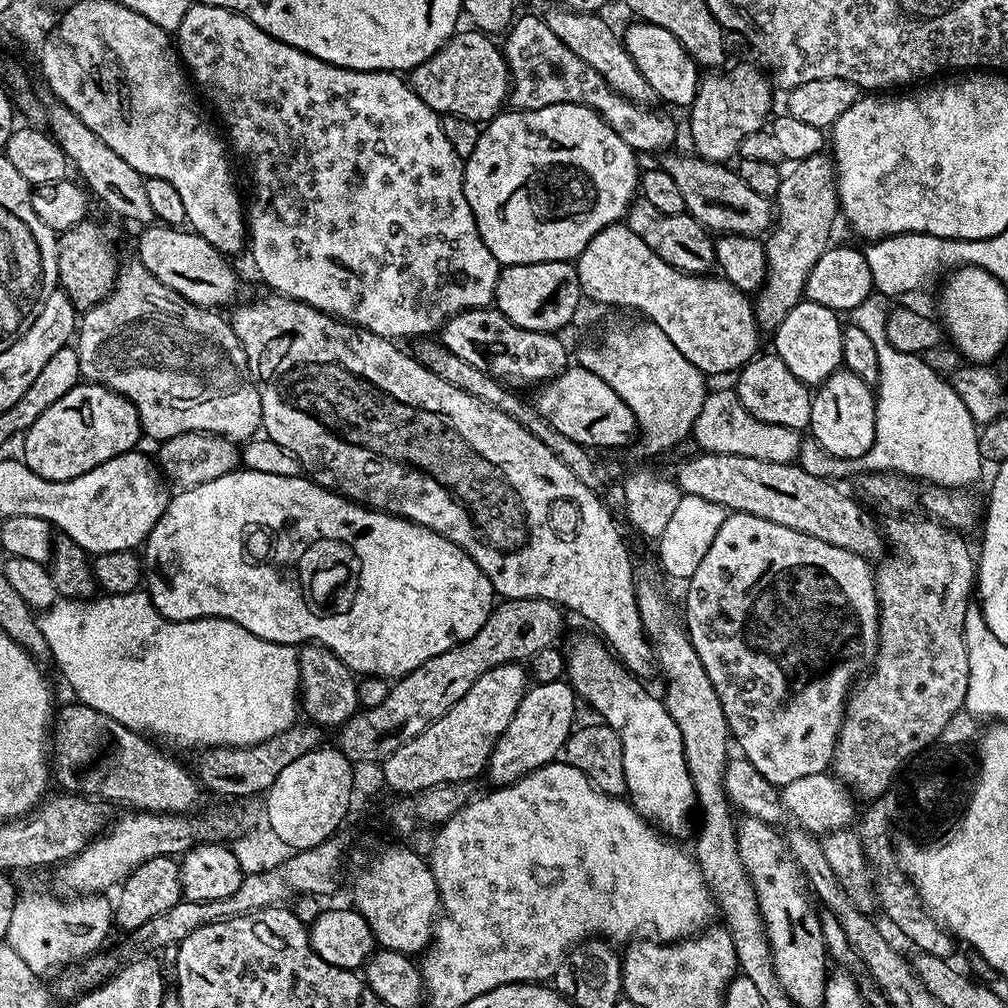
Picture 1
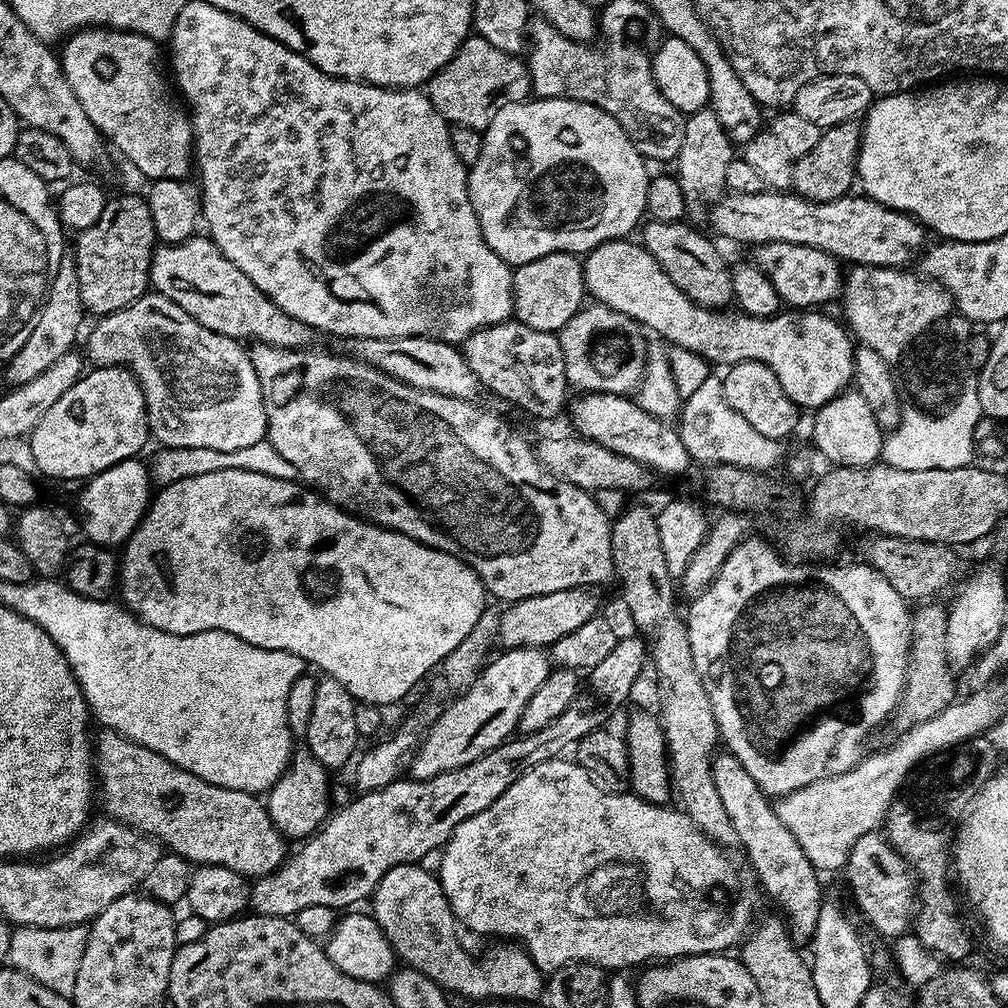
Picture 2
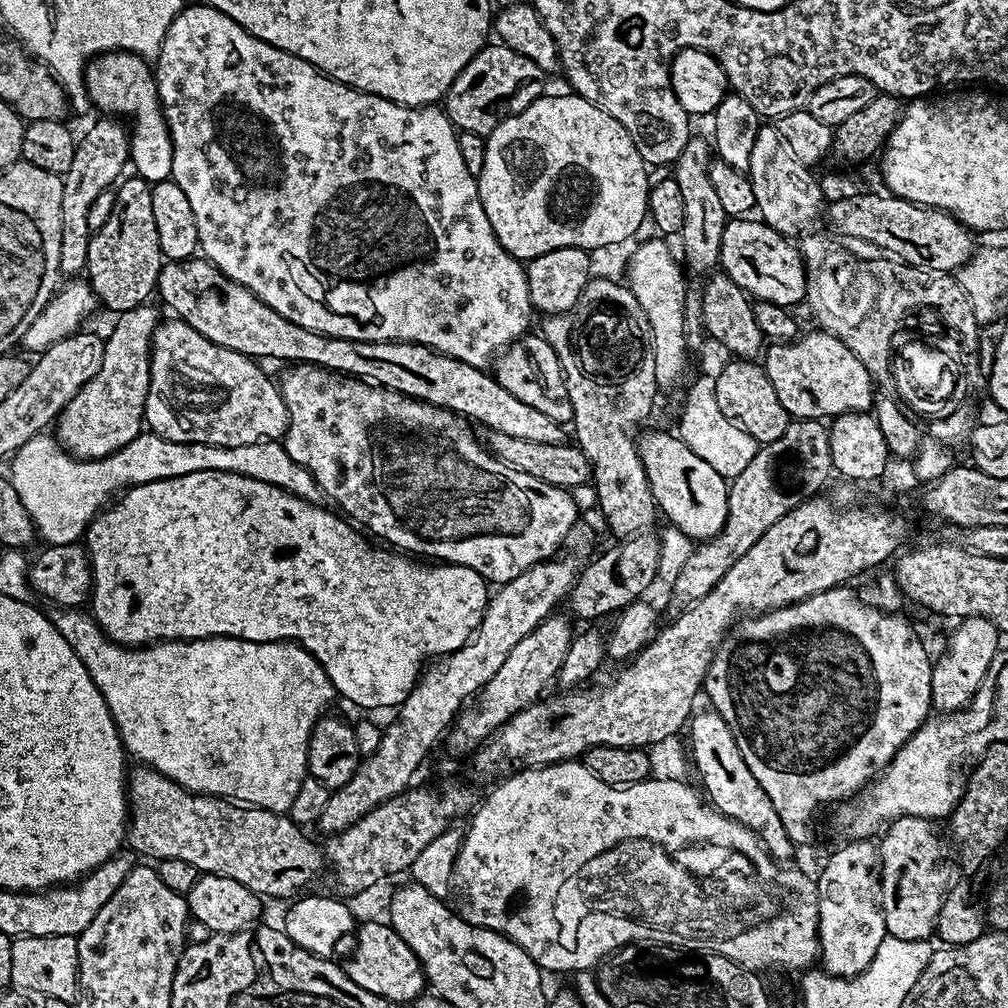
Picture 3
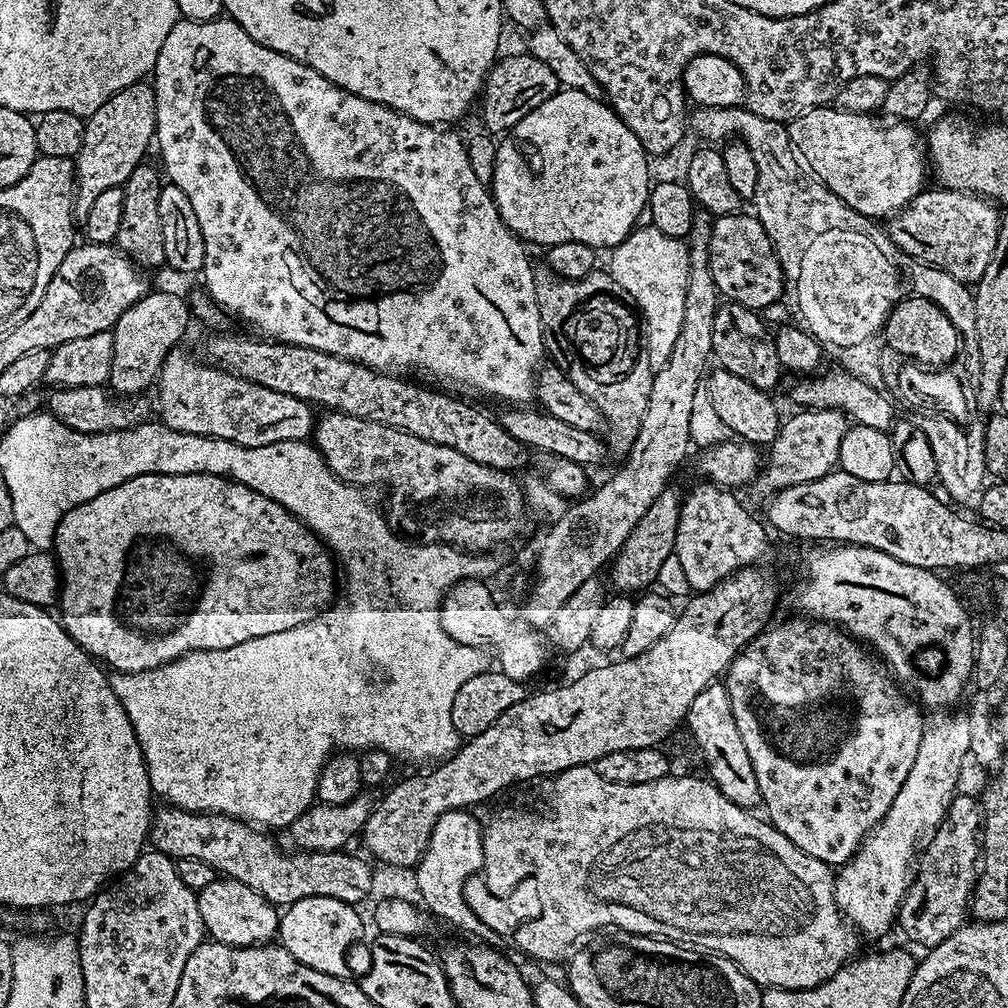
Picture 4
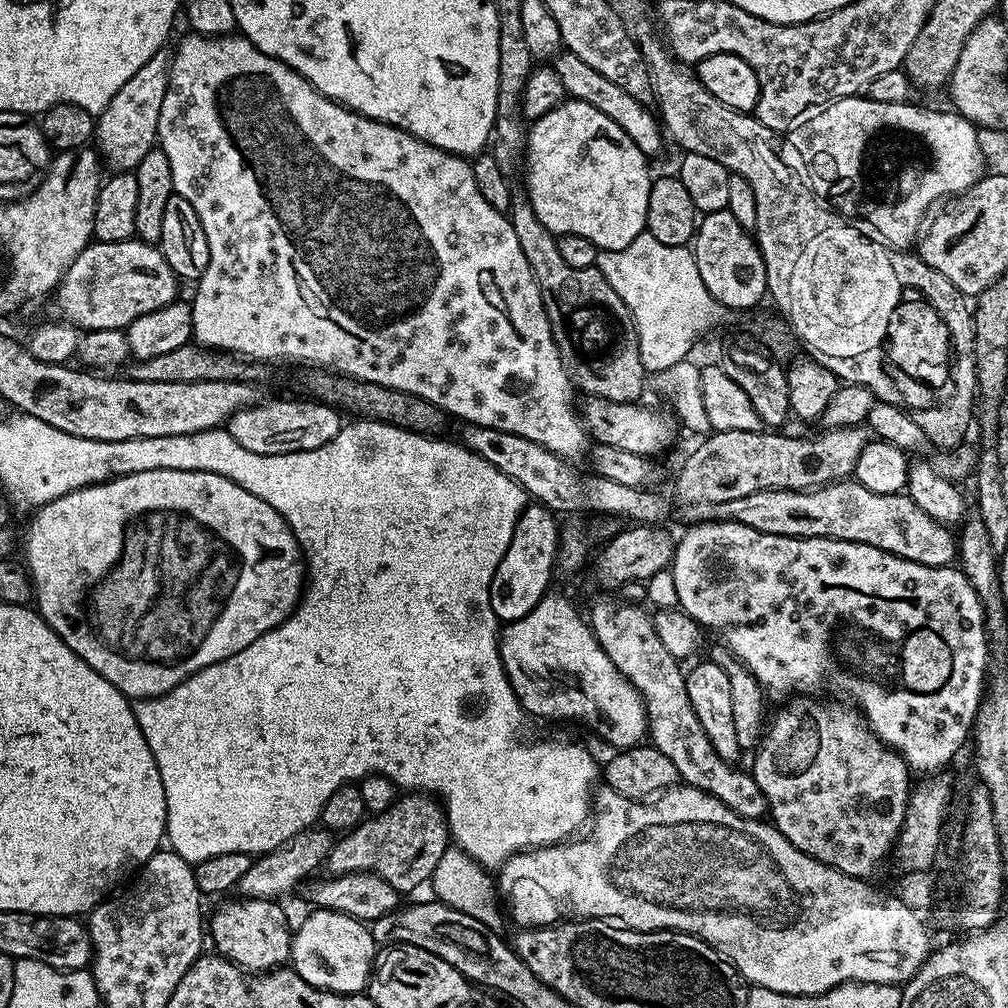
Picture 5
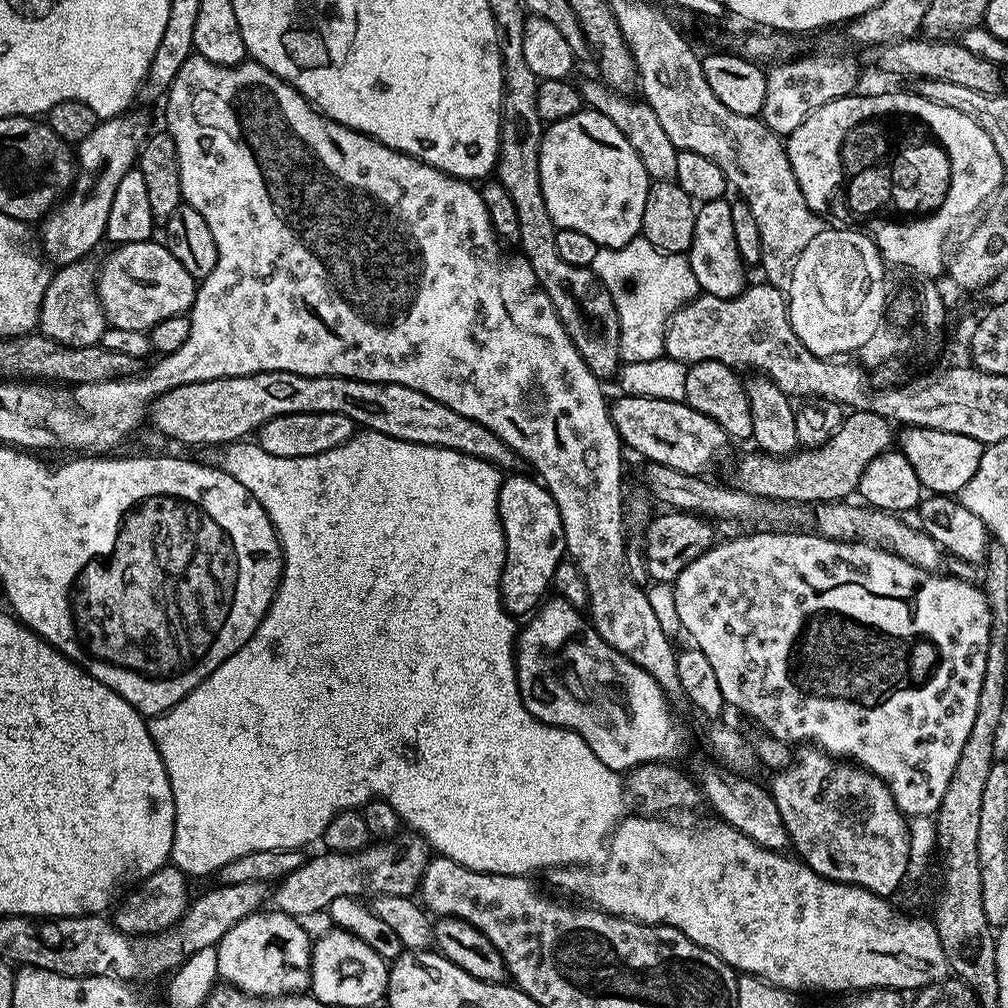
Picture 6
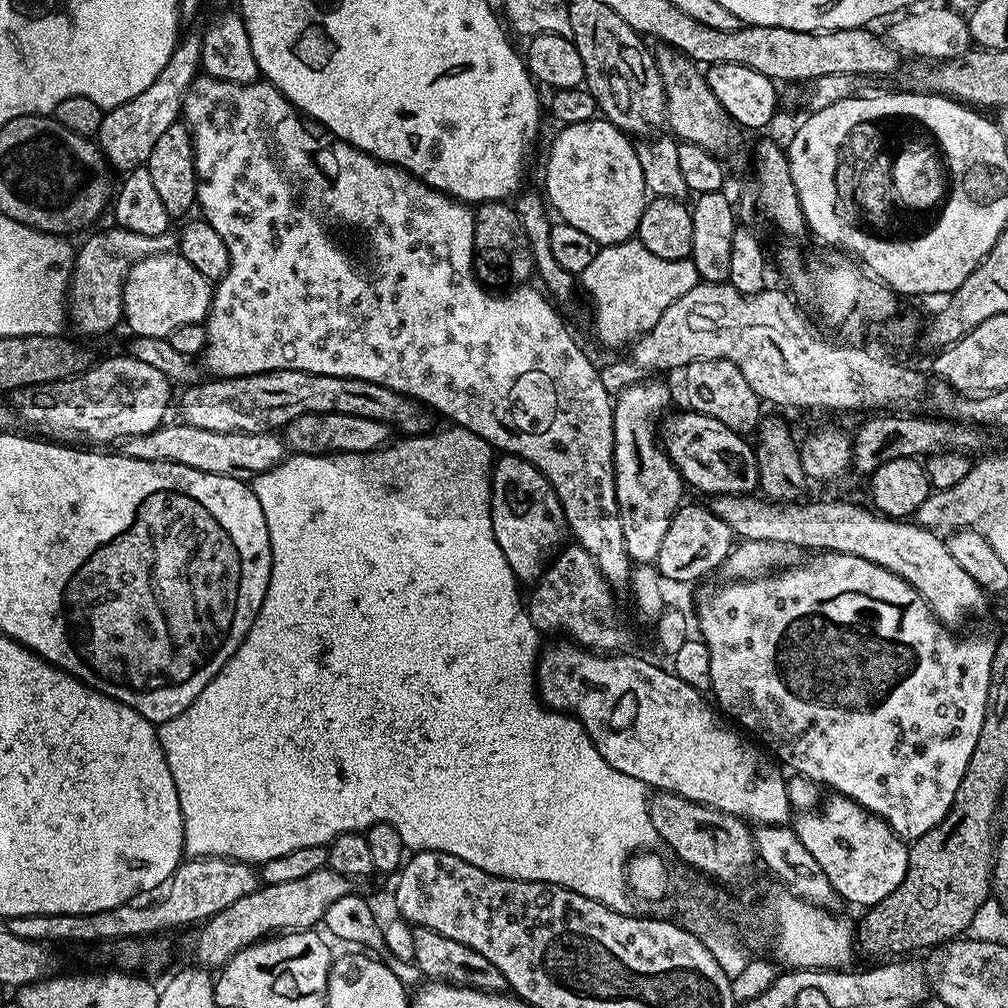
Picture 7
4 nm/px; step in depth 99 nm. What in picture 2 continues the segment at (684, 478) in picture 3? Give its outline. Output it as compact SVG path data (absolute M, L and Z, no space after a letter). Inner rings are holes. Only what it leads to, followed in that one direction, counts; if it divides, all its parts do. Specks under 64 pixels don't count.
M586 392L575 398L577 400L573 399L570 404L575 435L594 440L616 454L642 462L659 475L661 472L664 476L676 476L691 466L692 459L679 431L673 425L670 427L669 423L650 415L637 401L605 392Z

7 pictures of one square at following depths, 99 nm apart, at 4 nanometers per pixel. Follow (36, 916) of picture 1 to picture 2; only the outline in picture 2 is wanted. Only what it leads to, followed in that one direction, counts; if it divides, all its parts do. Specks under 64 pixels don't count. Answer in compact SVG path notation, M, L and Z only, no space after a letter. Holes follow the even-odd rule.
M21 928L12 934L8 960L11 967L25 972L30 978L42 982L50 990L71 997L74 982L78 978L78 966L88 945L88 928Z

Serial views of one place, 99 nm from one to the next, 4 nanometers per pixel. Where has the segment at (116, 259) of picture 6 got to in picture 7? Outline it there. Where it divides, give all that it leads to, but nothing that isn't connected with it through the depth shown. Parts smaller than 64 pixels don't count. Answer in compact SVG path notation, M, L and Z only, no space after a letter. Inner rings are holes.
M179 251L159 252L142 258L128 272L124 280L123 323L128 323L133 337L166 338L178 326L198 324L208 319L213 303L213 285Z

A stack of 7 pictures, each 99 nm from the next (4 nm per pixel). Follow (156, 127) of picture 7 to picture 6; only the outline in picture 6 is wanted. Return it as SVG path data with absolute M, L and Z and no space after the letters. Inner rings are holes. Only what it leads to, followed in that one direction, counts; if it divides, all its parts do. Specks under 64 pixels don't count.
M136 110L110 116L96 123L94 131L75 145L77 170L71 189L39 225L39 247L49 261L57 260L55 263L60 266L73 264L75 260L91 257L100 240L102 244L114 190L118 190L118 182L122 182L122 177L137 163L140 148L150 135L147 124L147 118L139 116Z

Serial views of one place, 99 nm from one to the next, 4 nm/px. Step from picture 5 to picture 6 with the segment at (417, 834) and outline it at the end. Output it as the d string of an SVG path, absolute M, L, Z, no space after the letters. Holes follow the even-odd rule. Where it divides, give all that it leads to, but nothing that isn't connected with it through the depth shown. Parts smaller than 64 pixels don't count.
M411 830L401 831L399 834L385 838L379 842L369 843L360 852L329 852L321 851L321 856L305 859L298 870L283 877L270 892L270 904L275 911L285 912L287 916L305 918L315 912L323 913L334 902L334 898L355 896L357 898L375 898L377 896L412 896L420 885L422 874L426 870L430 859L428 843L421 836Z

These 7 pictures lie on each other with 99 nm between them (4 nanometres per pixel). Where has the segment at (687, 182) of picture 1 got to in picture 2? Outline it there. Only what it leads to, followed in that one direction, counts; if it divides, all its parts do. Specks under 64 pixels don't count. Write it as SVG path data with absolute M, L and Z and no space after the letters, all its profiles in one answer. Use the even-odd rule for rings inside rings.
M776 190L758 194L728 192L711 205L710 216L711 212L711 231L717 237L725 236L728 240L751 246L774 242L805 244L828 252L841 262L849 260L852 266L899 269L908 266L912 259L913 263L926 248L926 229L915 216L887 208L863 194L839 196L837 200L818 204L814 200L795 194L781 194Z

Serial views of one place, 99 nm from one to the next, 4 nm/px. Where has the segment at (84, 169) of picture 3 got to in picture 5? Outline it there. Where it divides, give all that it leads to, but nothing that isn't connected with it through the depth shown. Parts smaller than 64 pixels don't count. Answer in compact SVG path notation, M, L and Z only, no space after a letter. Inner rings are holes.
M165 46L146 62L130 77L130 82L125 82L122 90L110 98L110 102L99 113L96 121L95 147L98 155L105 165L112 167L113 173L130 172L146 158L150 149L157 147L158 133L160 130L160 115L162 114L162 98L168 93L168 79L172 69L171 47Z

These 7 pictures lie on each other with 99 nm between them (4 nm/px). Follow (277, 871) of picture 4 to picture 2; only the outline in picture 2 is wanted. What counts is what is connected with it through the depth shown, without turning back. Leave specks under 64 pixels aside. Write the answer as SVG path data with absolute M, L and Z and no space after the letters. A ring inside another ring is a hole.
M104 730L99 734L101 736L94 740L94 780L98 785L99 803L100 800L104 803L108 811L105 813L111 819L120 821L135 832L141 832L143 836L151 836L169 853L196 866L221 864L239 876L255 878L268 876L284 863L285 837L271 820L265 801L259 795L214 786L182 770L182 766L174 766L174 762L162 758L162 754L154 754L154 750L146 750L146 746L136 744L117 732Z

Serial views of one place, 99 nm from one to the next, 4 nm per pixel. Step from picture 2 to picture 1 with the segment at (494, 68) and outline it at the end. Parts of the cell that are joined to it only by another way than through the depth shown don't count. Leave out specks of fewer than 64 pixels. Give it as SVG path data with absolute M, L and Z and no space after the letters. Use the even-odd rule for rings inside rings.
M460 30L453 34L433 56L426 58L426 62L407 73L406 82L414 90L414 94L418 94L418 98L422 98L426 106L430 106L434 114L465 116L477 122L487 122L505 107L508 99L508 63L504 61L501 45L497 41L495 44L491 35L479 30L467 31Z

